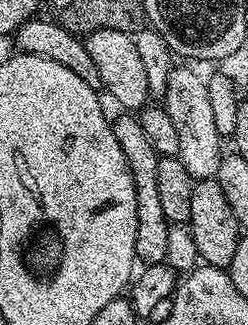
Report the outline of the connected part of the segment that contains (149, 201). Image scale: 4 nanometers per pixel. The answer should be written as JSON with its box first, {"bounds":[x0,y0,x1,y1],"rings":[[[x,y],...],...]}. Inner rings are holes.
{"bounds":[112,114,171,265],"rings":[[[118,114],[122,115],[113,116],[112,126],[120,150],[124,152],[124,157],[128,161],[132,181],[136,185],[136,253],[134,258],[142,265],[165,263],[168,229],[171,223],[164,217],[164,209],[160,206],[160,193],[156,186],[156,165],[160,156],[156,153],[156,149],[152,149],[152,144],[144,134],[144,128],[141,127],[137,114]]]}

